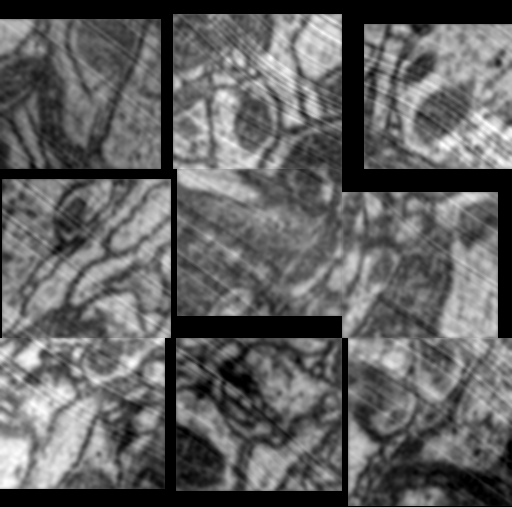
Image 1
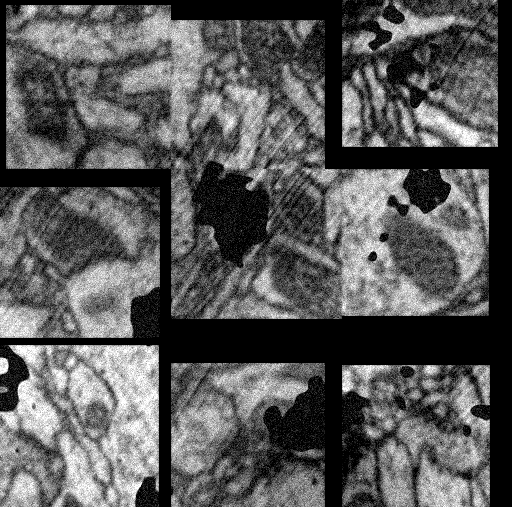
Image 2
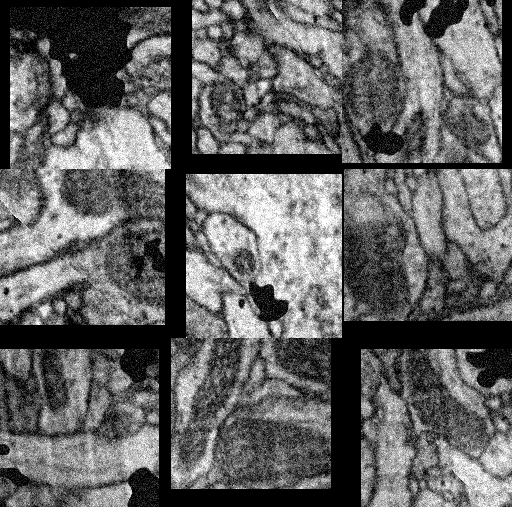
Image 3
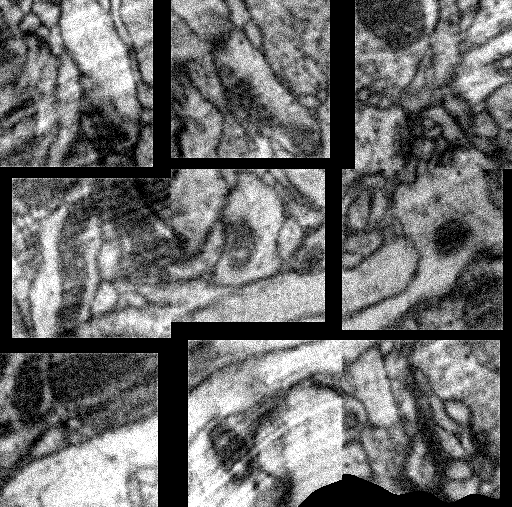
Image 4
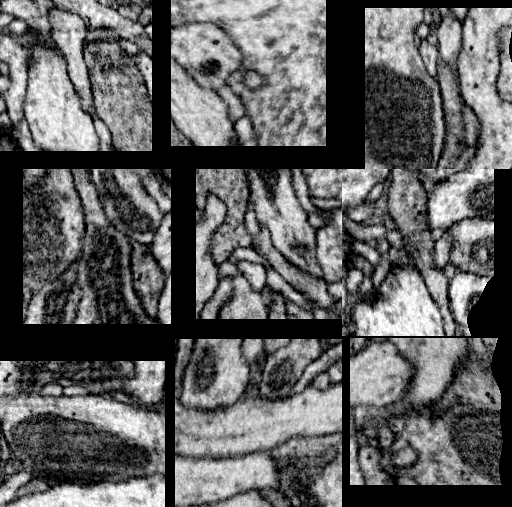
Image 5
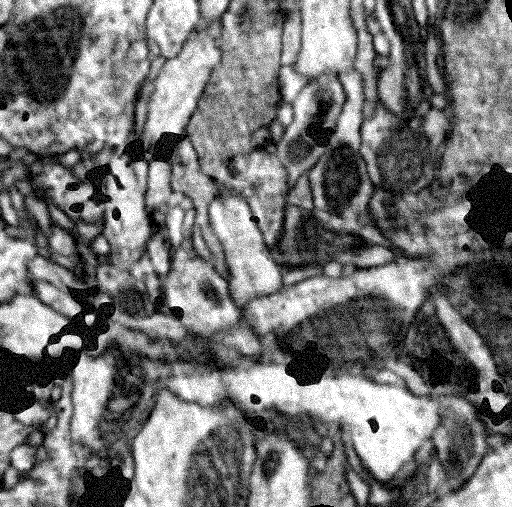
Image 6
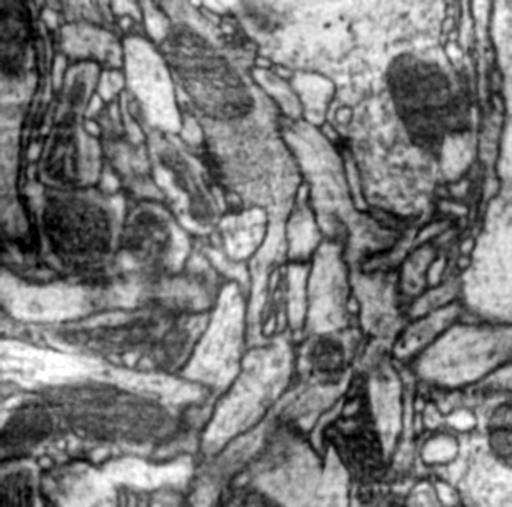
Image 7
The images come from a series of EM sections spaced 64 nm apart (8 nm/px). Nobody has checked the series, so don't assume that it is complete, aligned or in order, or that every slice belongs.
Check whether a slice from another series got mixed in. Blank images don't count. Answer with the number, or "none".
none

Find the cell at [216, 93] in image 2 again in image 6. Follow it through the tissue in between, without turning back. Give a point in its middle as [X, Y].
[197, 298]

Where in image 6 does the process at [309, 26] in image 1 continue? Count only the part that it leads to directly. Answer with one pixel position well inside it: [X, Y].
[329, 42]

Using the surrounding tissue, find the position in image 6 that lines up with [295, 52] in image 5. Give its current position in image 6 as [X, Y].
[110, 25]

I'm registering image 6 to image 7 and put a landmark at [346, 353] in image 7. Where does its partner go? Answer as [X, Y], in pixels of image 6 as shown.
[112, 293]

